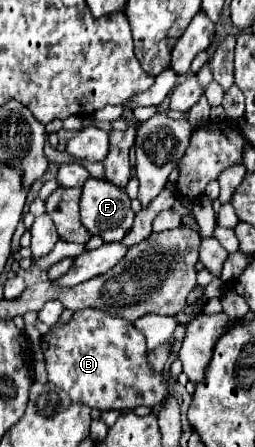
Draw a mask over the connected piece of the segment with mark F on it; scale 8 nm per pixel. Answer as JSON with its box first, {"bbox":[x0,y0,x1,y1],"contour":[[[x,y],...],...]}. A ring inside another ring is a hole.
{"bbox":[81,177,135,243],"contour":[[[91,177],[81,195],[81,223],[105,243],[121,241],[133,227],[135,213],[125,189]]]}

